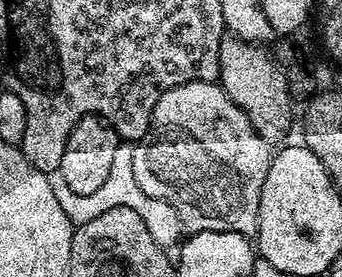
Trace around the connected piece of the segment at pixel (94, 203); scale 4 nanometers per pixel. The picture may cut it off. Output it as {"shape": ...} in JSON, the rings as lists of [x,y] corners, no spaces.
{"shape":[[[121,144],[117,148],[116,154],[113,155],[113,168],[109,168],[109,176],[105,176],[105,184],[101,184],[101,188],[97,188],[97,192],[89,192],[89,196],[74,194],[69,189],[69,184],[65,184],[65,176],[61,176],[59,169],[52,170],[47,175],[47,179],[49,188],[53,188],[53,196],[57,196],[65,216],[69,216],[72,227],[89,224],[89,220],[101,216],[101,212],[109,212],[109,208],[129,208],[133,212],[137,212],[137,216],[141,216],[141,220],[145,220],[145,228],[149,228],[149,236],[153,236],[153,240],[157,240],[159,246],[171,248],[173,245],[172,247],[174,247],[184,237],[185,231],[177,212],[173,208],[169,208],[169,204],[165,204],[165,200],[157,200],[153,196],[141,192],[141,184],[137,184],[137,176],[133,176],[133,149],[130,145]]]}

